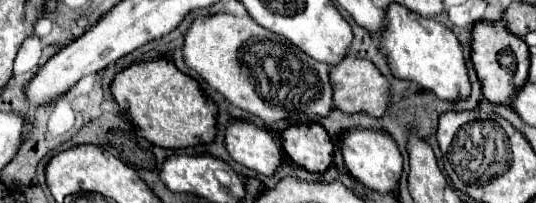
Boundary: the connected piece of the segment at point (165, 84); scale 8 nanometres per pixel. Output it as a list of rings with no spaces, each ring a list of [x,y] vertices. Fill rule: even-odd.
[[[158,58],[124,68],[114,76],[110,92],[138,136],[154,146],[190,148],[208,144],[216,136],[216,104],[200,90],[194,78],[182,74],[170,60]]]

